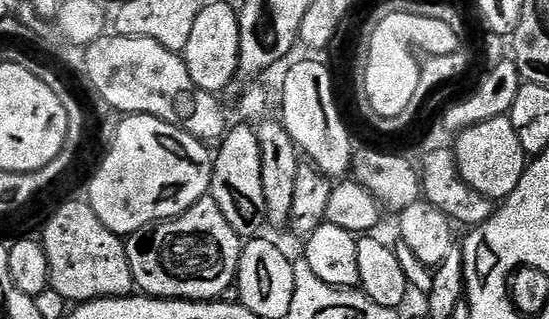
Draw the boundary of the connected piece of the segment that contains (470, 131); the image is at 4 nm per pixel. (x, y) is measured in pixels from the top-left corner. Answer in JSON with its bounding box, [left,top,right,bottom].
[453,116,525,196]

